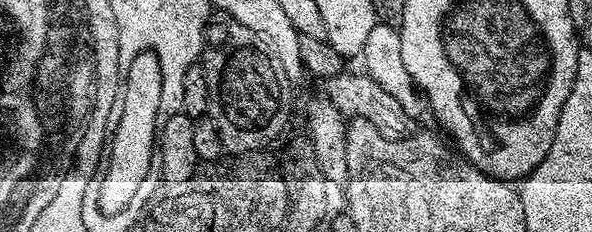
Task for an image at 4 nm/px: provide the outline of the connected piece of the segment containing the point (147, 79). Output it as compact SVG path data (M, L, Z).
M144 55L140 57L134 67L131 68L130 91L128 91L128 113L122 121L120 133L118 133L118 155L120 161L116 159L116 165L111 172L105 172L104 180L98 187L95 197L96 203L104 214L120 214L126 210L129 205L135 204L136 198L149 171L151 163L154 163L154 154L156 151L156 140L158 133L153 131L154 111L158 105L158 91L161 91L160 73L154 57Z

